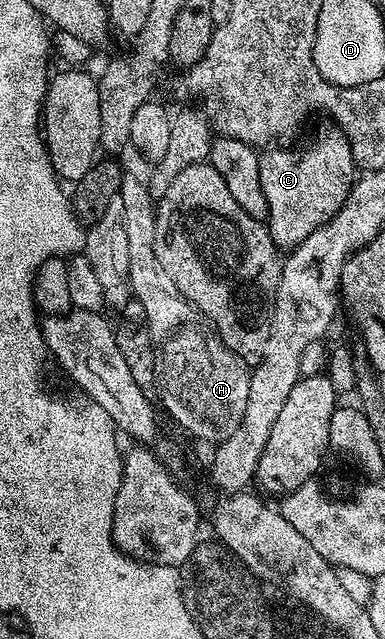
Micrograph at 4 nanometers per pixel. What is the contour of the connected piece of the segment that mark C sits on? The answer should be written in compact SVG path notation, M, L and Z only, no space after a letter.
M328 122L325 125L325 128L317 130L316 137L309 144L304 144L301 148L272 146L259 153L258 176L262 192L266 194L266 206L268 207L266 223L277 249L291 250L297 244L301 244L310 234L314 234L314 230L330 223L346 202L352 185L358 179L358 165L350 150L350 142L335 124Z

